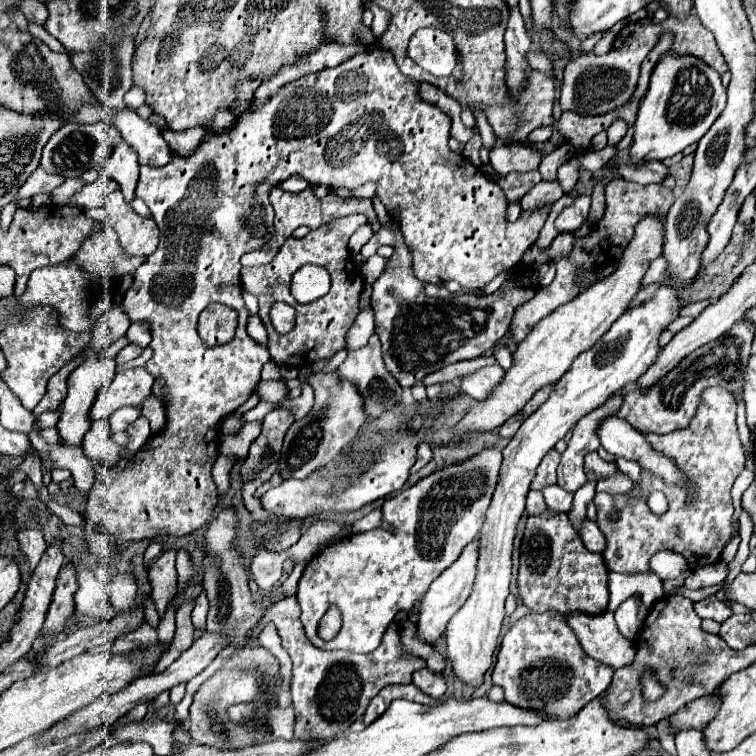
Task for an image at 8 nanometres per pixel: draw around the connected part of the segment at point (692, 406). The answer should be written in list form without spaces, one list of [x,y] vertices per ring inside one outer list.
[[[742,320],[728,334],[720,336],[714,342],[708,342],[704,348],[694,350],[672,370],[672,374],[666,374],[656,386],[652,386],[646,392],[640,390],[630,390],[624,396],[624,402],[620,410],[616,412],[618,418],[626,420],[632,424],[632,428],[640,430],[642,434],[668,434],[674,430],[680,430],[688,426],[690,418],[696,414],[700,402],[702,402],[702,392],[704,388],[710,386],[722,386],[728,388],[730,394],[740,396],[744,392],[744,372],[748,366],[748,356],[754,340],[754,322]]]

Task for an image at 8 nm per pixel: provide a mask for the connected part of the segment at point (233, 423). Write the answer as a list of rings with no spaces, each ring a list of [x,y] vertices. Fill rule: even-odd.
[[[232,414],[232,416],[228,416],[228,418],[222,420],[222,424],[220,424],[220,432],[222,432],[222,436],[228,436],[228,434],[234,434],[240,426],[242,426],[240,416],[238,416],[238,414]]]

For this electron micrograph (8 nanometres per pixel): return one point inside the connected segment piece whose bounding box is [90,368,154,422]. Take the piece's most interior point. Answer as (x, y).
(129, 388)

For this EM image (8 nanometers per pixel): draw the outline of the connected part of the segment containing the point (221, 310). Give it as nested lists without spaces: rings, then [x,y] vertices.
[[[213,303],[198,318],[198,336],[208,348],[222,346],[234,338],[236,310],[223,304]]]

